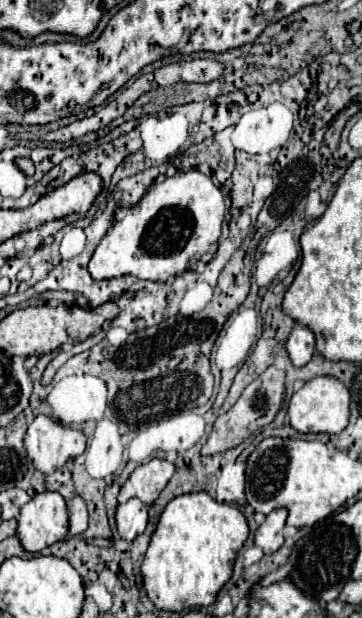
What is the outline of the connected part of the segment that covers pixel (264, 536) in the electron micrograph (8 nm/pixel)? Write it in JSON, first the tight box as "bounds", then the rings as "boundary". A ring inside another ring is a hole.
{"bounds":[254,508,288,554],"boundary":[[[278,508],[266,516],[266,520],[258,526],[254,534],[254,544],[264,550],[264,554],[276,552],[284,544],[284,524],[286,524],[288,512],[284,508]]]}

